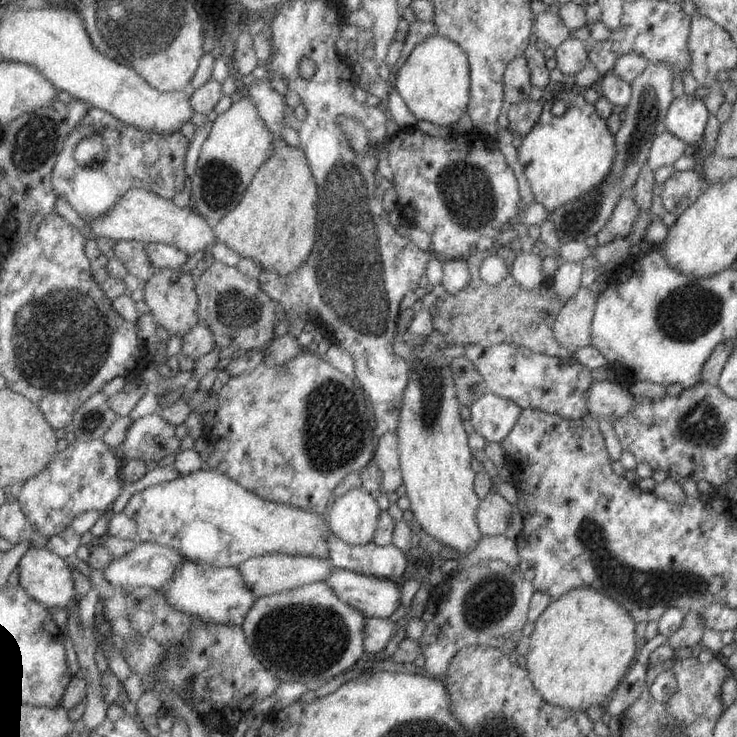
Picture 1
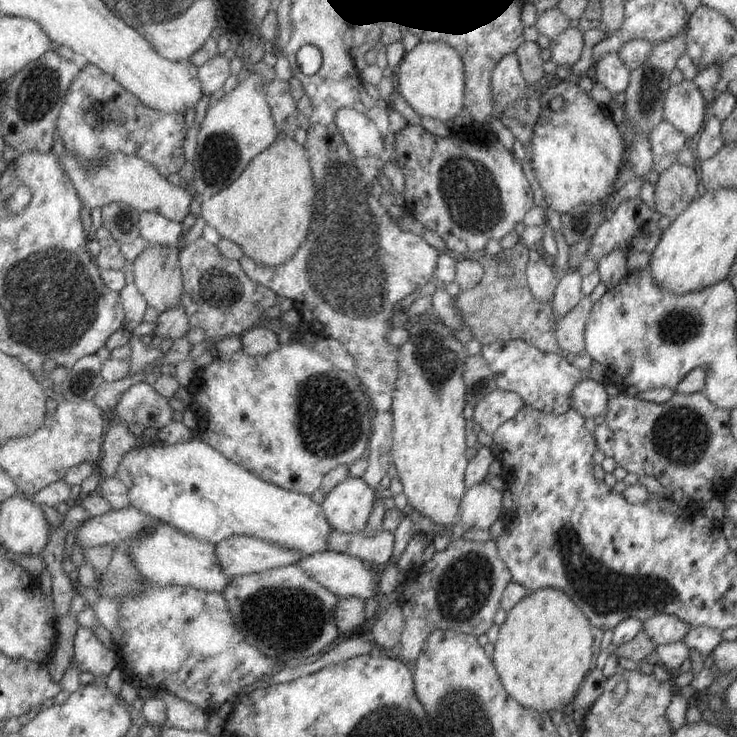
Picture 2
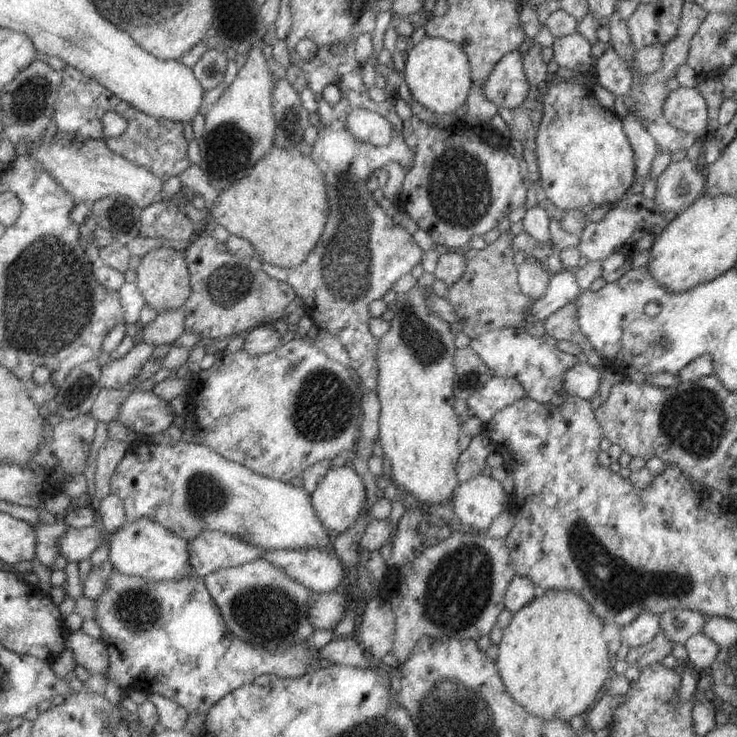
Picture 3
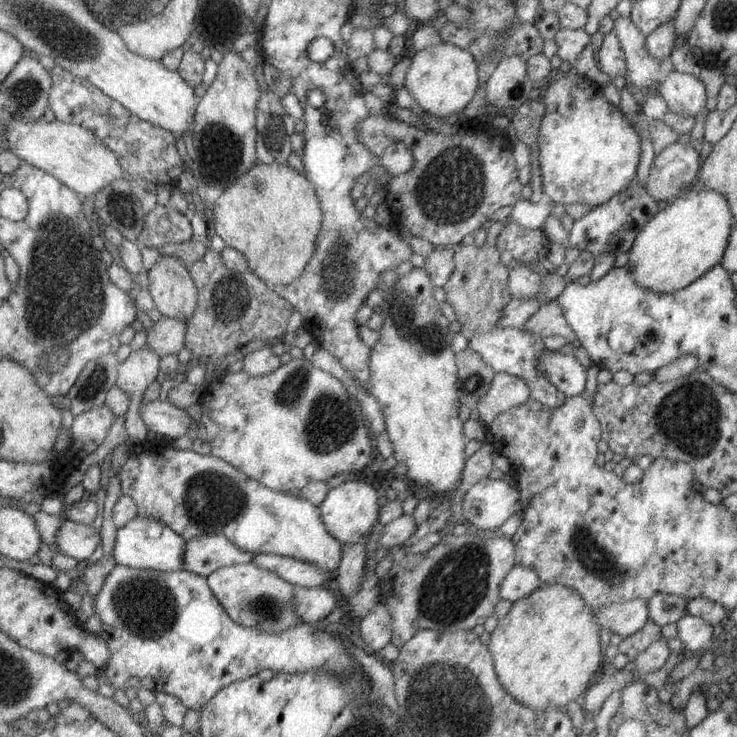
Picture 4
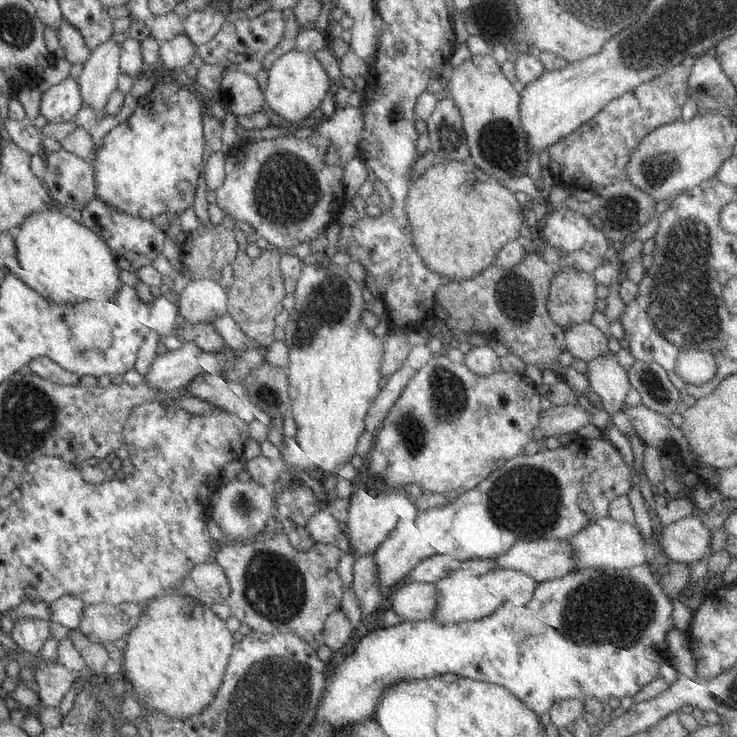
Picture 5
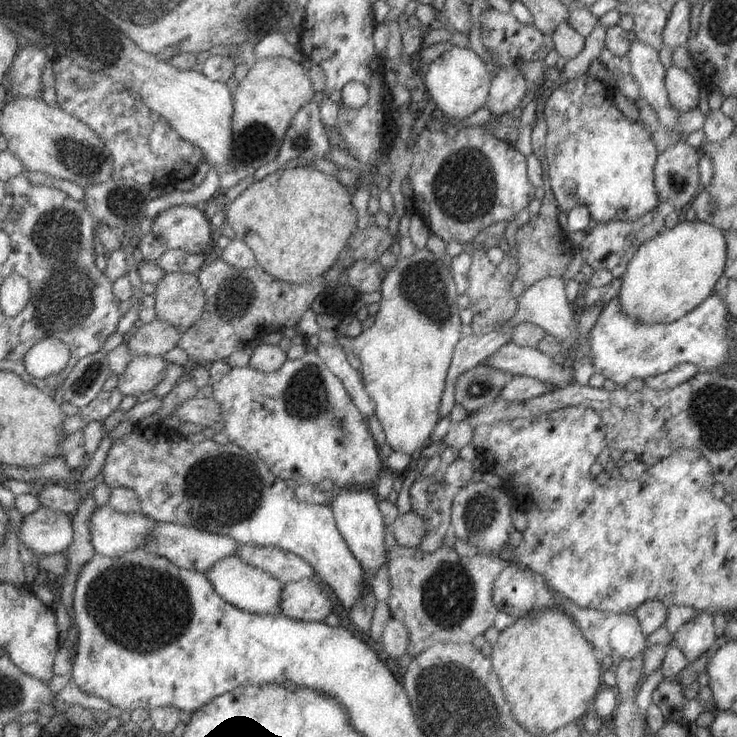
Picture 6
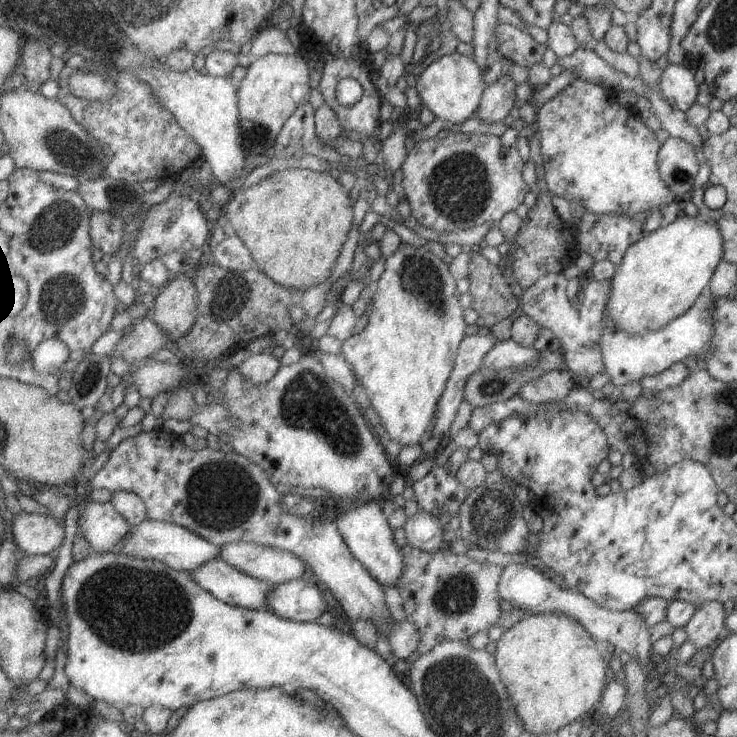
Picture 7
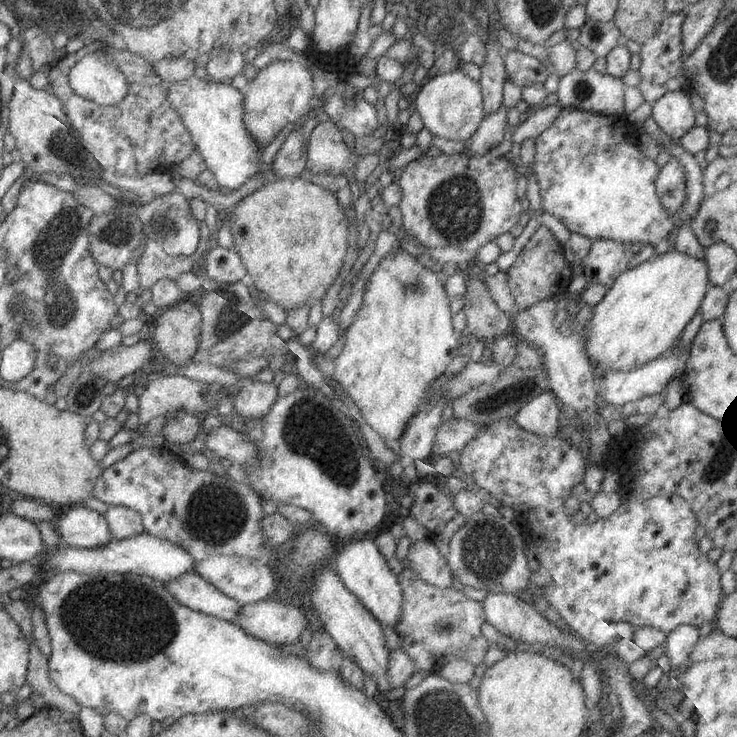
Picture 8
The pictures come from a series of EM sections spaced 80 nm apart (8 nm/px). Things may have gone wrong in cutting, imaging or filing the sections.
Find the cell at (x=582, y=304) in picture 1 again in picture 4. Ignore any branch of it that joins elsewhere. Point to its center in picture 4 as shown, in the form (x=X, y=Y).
(x=549, y=321)

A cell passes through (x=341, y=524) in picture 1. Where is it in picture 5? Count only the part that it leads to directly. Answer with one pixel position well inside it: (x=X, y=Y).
(x=373, y=511)

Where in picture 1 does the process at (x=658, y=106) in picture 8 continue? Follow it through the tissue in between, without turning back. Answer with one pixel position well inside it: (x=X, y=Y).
(x=686, y=118)

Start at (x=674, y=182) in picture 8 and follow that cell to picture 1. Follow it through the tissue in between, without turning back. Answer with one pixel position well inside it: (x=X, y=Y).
(x=680, y=189)

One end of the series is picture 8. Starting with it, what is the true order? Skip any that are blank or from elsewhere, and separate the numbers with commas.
8, 7, 6, 5, 4, 3, 2, 1

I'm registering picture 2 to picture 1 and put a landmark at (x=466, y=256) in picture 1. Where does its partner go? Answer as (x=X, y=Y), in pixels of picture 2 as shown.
(x=477, y=254)

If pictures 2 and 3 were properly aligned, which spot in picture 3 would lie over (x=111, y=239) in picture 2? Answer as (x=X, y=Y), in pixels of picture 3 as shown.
(x=108, y=236)

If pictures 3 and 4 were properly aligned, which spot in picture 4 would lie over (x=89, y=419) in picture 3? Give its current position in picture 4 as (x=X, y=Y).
(x=100, y=415)

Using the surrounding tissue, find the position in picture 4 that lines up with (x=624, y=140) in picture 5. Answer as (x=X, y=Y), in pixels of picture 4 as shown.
(x=111, y=135)

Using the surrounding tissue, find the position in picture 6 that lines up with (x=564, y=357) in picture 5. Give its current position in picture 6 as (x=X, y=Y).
(x=184, y=350)

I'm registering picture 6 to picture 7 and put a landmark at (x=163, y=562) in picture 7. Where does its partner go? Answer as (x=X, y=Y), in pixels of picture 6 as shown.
(x=165, y=559)

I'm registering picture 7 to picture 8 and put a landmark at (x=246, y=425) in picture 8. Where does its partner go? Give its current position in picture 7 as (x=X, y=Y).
(x=248, y=405)

